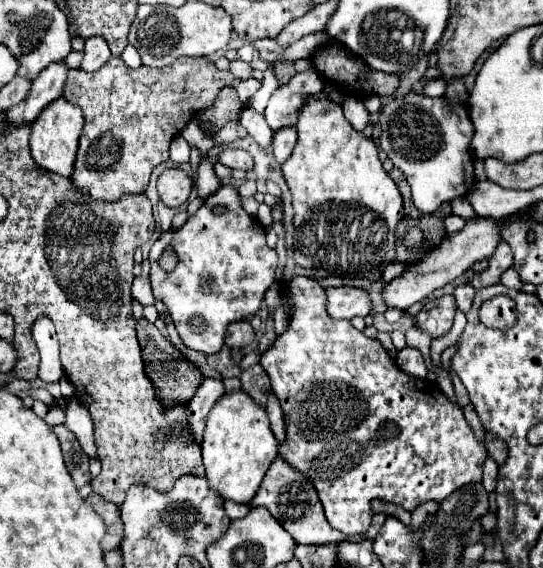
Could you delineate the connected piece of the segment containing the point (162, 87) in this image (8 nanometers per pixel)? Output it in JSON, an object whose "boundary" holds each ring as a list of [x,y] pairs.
{"boundary":[[[111,56],[93,74],[85,74],[79,68],[69,70],[63,98],[77,104],[85,116],[85,128],[81,134],[79,152],[75,160],[75,174],[71,178],[73,184],[79,190],[91,194],[91,198],[105,202],[119,200],[125,194],[145,192],[151,170],[169,158],[171,138],[175,138],[185,128],[185,124],[193,120],[197,112],[207,110],[215,102],[219,90],[225,86],[233,86],[239,100],[245,104],[253,96],[253,92],[257,92],[261,82],[253,78],[237,80],[229,70],[217,70],[217,66],[205,58],[177,58],[167,68],[141,66],[139,70],[131,70],[129,66],[125,66],[121,58]]]}

